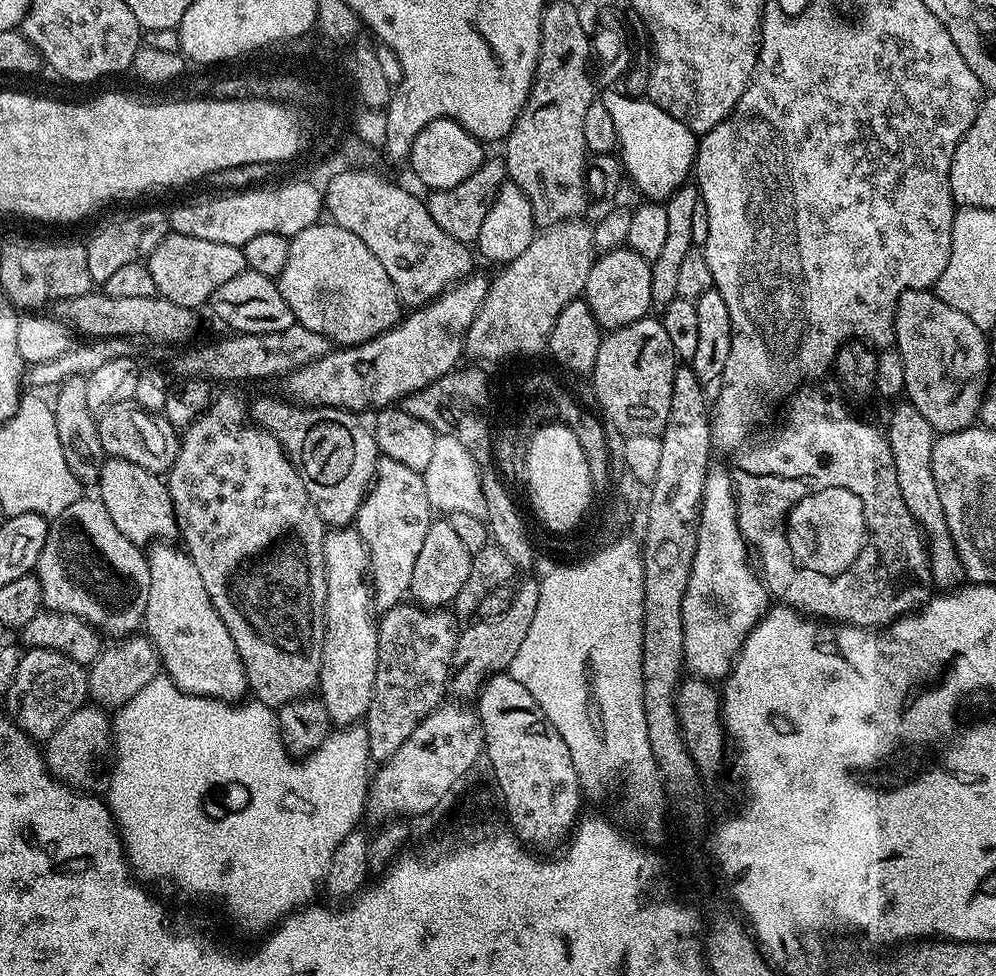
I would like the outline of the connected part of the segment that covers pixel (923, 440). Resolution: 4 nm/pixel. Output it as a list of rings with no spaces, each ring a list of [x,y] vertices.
[[[901,402],[892,412],[886,427],[890,454],[894,458],[894,470],[898,478],[898,490],[902,490],[902,502],[906,510],[916,520],[920,531],[926,537],[928,545],[928,574],[937,589],[951,590],[965,583],[964,567],[958,558],[958,550],[952,541],[950,530],[946,526],[946,514],[942,514],[942,502],[938,498],[938,486],[932,474],[932,447],[937,433],[918,414],[912,404]]]

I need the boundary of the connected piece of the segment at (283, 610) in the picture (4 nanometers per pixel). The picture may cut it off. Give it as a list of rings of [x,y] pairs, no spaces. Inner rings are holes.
[[[224,392],[215,397],[207,410],[196,419],[189,428],[183,429],[178,458],[174,458],[174,466],[166,474],[168,497],[176,511],[176,526],[182,547],[198,566],[198,575],[206,586],[206,594],[210,594],[210,602],[214,602],[214,610],[226,622],[226,630],[230,630],[230,638],[234,638],[234,646],[242,658],[242,666],[246,670],[248,687],[251,695],[267,708],[278,710],[286,702],[297,700],[303,696],[313,695],[320,683],[320,667],[322,666],[322,650],[324,649],[324,611],[326,610],[326,570],[324,569],[324,533],[326,525],[318,514],[314,502],[310,502],[310,494],[306,494],[306,486],[302,486],[302,478],[295,466],[284,452],[284,448],[264,428],[258,428],[249,422],[250,408],[236,392]]]

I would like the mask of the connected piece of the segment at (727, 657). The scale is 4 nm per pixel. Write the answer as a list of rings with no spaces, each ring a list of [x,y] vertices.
[[[709,467],[706,474],[706,486],[702,490],[700,499],[700,519],[696,521],[696,549],[692,559],[692,573],[682,598],[685,669],[693,677],[701,680],[723,681],[732,671],[732,666],[736,663],[745,638],[756,623],[764,617],[769,607],[768,588],[760,579],[750,559],[750,549],[736,521],[736,494],[729,469]]]

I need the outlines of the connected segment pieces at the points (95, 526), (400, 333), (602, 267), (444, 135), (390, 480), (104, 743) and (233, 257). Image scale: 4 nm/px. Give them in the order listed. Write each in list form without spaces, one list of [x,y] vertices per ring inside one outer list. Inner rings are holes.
[[[81,498],[49,523],[46,546],[42,546],[42,554],[38,554],[34,575],[42,586],[47,611],[74,614],[74,618],[82,618],[101,633],[116,636],[112,638],[127,638],[144,623],[146,598],[150,594],[148,557],[141,545],[130,542],[130,538],[114,526],[110,510],[106,510],[98,498]]]
[[[476,275],[465,276],[436,299],[429,300],[419,308],[409,311],[400,323],[395,324],[390,331],[374,337],[373,340],[367,340],[365,344],[337,347],[335,350],[328,351],[322,358],[302,366],[296,372],[288,373],[287,399],[314,408],[345,408],[347,412],[364,414],[367,408],[379,410],[395,405],[401,398],[422,390],[430,382],[453,371],[461,363],[460,355],[462,357],[465,355],[464,337],[467,336],[478,314],[480,303],[488,293],[489,277]]]
[[[627,246],[615,248],[597,255],[590,266],[582,296],[588,301],[594,318],[601,329],[611,330],[630,326],[630,322],[640,320],[653,311],[650,294],[650,274],[652,265],[642,254]]]
[[[432,118],[420,133],[413,135],[407,149],[408,160],[412,163],[412,172],[425,184],[428,190],[450,190],[458,182],[466,182],[478,166],[486,159],[485,145],[476,140],[465,128],[453,120]],[[412,148],[412,149],[411,149]]]
[[[394,458],[377,459],[376,474],[358,510],[354,527],[368,551],[372,603],[381,613],[390,611],[394,605],[401,603],[411,593],[414,562],[418,562],[418,553],[422,550],[426,530],[430,530],[433,519],[434,509],[426,498],[426,482],[423,475],[410,470],[410,466],[402,466],[402,462],[394,462]]]
[[[99,706],[76,708],[46,742],[43,749],[48,771],[58,780],[86,793],[104,794],[108,791],[110,757],[114,752],[112,720]]]
[[[169,231],[168,236],[158,242],[156,249],[146,257],[146,263],[150,274],[154,274],[157,293],[178,306],[193,310],[200,310],[203,304],[205,307],[218,286],[248,268],[243,248],[226,246],[226,242],[206,242],[206,238],[190,238],[174,231]]]

